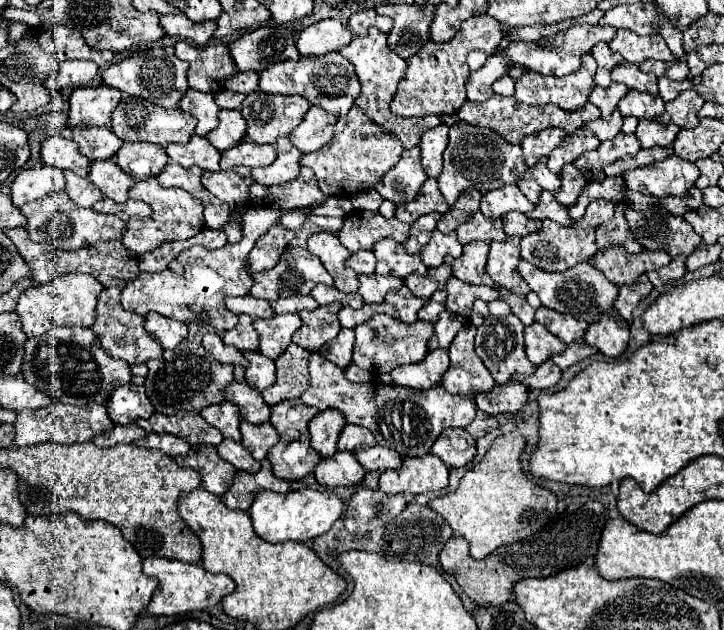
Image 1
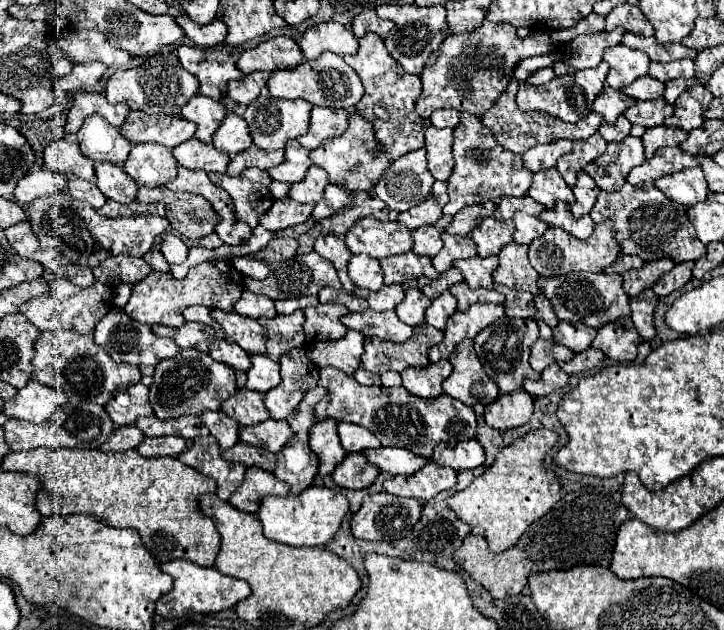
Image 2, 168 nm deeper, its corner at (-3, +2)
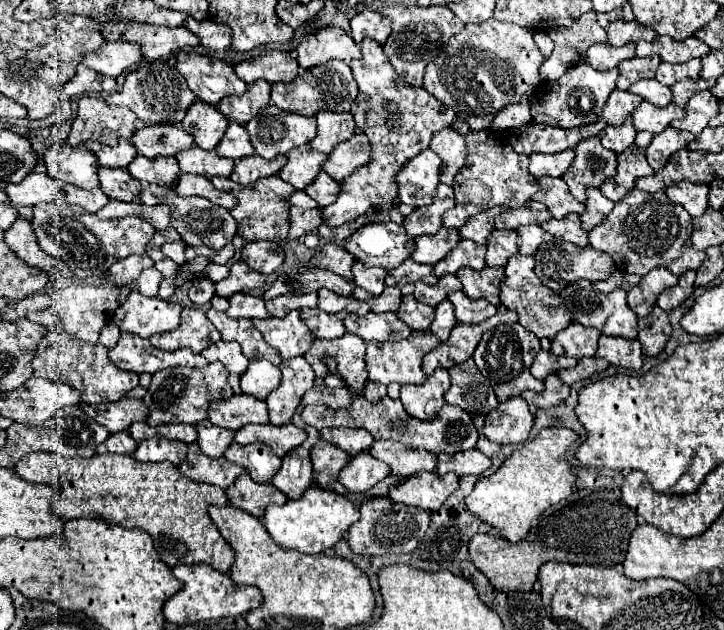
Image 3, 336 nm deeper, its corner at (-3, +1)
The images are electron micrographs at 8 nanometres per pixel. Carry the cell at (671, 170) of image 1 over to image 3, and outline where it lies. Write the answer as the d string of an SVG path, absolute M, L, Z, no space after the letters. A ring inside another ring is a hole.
M674 183L672 187L666 187L666 195L670 201L682 205L692 217L700 217L708 207L708 187L694 183Z

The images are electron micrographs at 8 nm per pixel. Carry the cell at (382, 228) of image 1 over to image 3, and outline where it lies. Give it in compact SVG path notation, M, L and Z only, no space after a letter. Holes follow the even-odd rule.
M370 223L360 227L352 237L346 239L346 251L354 255L354 259L372 265L382 267L386 271L396 269L404 259L408 259L414 251L414 239L408 239L406 231L402 227L396 227L396 223Z

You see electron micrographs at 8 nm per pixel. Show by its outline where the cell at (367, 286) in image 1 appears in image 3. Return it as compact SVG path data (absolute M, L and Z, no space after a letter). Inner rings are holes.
M356 287L356 291L352 293L354 299L358 301L366 301L370 305L370 309L374 313L386 313L386 311L398 311L400 301L402 301L402 293L398 287L384 287L382 295L372 295L360 287Z

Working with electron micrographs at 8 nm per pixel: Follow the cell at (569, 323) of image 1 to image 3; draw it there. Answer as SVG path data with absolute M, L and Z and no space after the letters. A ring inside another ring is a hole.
M570 323L568 329L560 331L552 339L550 351L554 355L566 355L566 357L574 357L574 359L584 359L584 357L596 355L598 339L600 339L600 331L596 331L592 327L584 327L580 323Z

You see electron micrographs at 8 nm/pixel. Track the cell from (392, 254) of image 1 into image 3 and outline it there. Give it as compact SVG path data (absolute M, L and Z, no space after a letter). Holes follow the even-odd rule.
M410 257L400 267L388 271L388 275L386 275L386 285L392 285L392 287L402 287L406 283L416 283L416 281L432 285L436 281L436 277L434 277L430 265L416 263Z

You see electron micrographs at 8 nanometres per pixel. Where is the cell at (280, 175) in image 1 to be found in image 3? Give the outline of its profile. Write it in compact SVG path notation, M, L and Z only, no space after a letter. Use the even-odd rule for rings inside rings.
M310 145L304 147L296 147L288 153L288 163L286 167L280 171L280 177L286 183L292 183L296 189L304 189L308 187L316 175L322 169L322 163L328 159L326 153L320 153L316 149L312 149Z

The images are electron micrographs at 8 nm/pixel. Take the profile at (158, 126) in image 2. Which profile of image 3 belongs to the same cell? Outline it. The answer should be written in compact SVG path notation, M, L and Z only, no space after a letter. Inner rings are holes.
M144 125L132 137L132 145L144 157L174 157L194 145L194 139L176 125Z

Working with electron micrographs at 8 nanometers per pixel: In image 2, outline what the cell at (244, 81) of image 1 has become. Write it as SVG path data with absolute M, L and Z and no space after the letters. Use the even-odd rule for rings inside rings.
M252 72L244 76L242 80L228 82L228 98L238 104L250 104L260 96L260 90L266 86L266 74L264 72Z

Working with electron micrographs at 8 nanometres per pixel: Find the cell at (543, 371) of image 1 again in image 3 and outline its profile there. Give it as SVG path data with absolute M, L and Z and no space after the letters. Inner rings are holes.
M550 375L544 381L544 391L542 393L534 393L534 391L524 391L522 399L538 409L546 409L546 407L554 407L558 403L562 403L568 395L570 395L570 387L566 383L560 381L558 375Z

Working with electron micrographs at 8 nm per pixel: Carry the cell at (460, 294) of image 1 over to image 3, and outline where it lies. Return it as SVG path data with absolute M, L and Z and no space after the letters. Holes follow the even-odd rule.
M462 291L448 295L448 301L454 305L454 313L460 323L480 323L496 313L496 307L486 299L468 299Z

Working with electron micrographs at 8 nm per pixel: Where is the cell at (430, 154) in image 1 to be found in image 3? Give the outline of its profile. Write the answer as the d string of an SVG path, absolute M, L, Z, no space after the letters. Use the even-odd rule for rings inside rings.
M452 127L438 131L430 143L430 149L442 159L440 181L446 185L452 185L454 177L466 165L468 149L466 149L464 137L460 133L456 133Z

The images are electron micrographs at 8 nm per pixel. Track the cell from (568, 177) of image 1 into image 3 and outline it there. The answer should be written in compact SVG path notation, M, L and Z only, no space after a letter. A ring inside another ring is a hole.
M588 189L588 203L586 203L586 213L580 217L582 219L582 229L590 233L596 225L604 221L604 217L614 209L614 203L606 199L600 189Z

